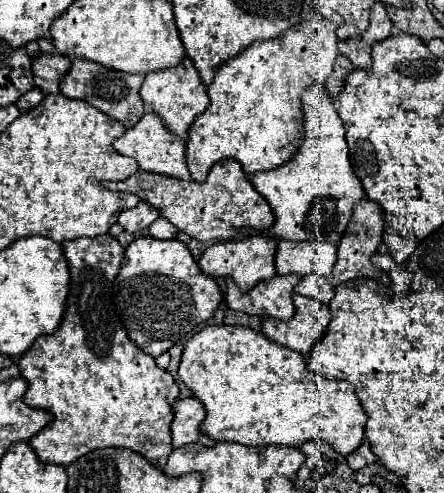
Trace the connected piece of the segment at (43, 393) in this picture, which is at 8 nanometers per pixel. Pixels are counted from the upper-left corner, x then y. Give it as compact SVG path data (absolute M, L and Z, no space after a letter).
M110 235L92 239L82 237L80 241L66 241L62 247L72 275L64 321L56 333L38 337L32 349L26 351L18 363L20 373L28 383L24 403L34 409L46 409L54 415L54 419L28 443L42 463L60 467L68 467L78 457L104 447L124 447L140 453L150 463L156 463L172 453L172 403L178 399L180 389L168 371L158 369L154 359L128 339L120 319L112 311L110 287L116 271L120 271L124 247Z

